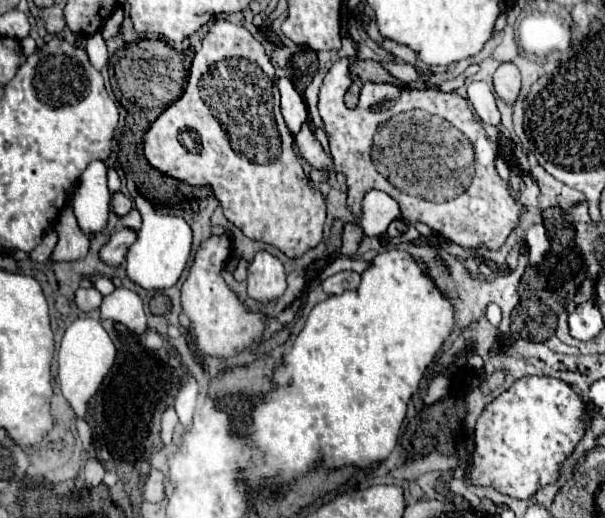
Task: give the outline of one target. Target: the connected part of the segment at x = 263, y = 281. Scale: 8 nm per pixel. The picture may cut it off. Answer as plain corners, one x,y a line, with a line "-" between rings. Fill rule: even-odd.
258,251
248,267
248,293
254,299
274,301
284,289
286,275
280,259
268,251

